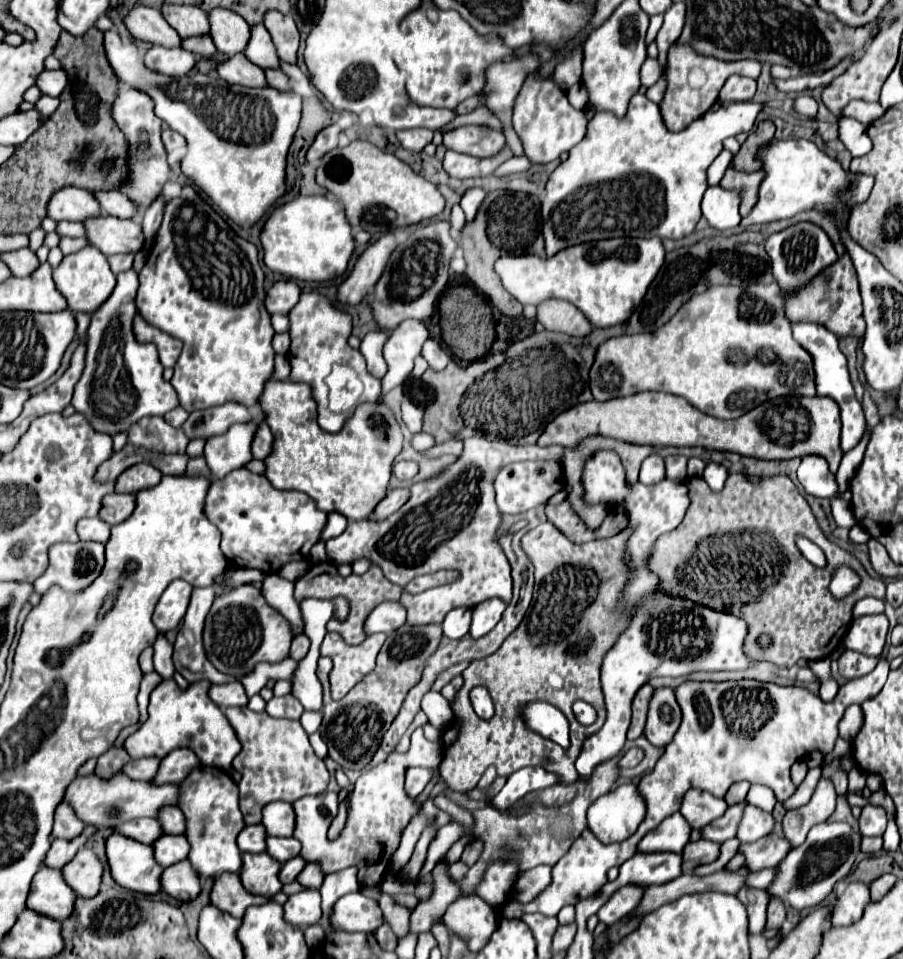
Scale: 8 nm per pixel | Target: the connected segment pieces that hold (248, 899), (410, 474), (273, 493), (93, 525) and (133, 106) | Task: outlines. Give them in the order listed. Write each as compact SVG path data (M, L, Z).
M220 874L214 882L210 900L216 908L222 912L234 914L234 918L242 918L250 906L262 906L266 902L272 902L268 896L254 896L244 886L238 874Z
M396 462L394 464L394 476L398 480L410 480L418 474L418 464L416 462Z
M236 470L234 474L230 474L228 478L224 478L224 480L214 480L212 484L210 484L210 490L208 490L208 496L206 496L206 516L208 516L208 520L222 532L222 544L220 544L220 550L222 550L222 554L228 558L228 562L232 562L232 564L236 564L238 568L256 568L256 570L260 570L260 572L264 572L264 574L276 574L284 564L288 564L288 562L292 562L292 560L308 560L308 556L310 556L310 548L320 540L320 534L322 534L322 530L324 530L324 526L326 526L326 514L322 514L316 506L314 506L314 500L310 498L310 496L306 496L306 494L302 494L302 492L294 492L294 490L274 490L274 486L270 486L270 482L268 482L268 478L264 478L264 476L258 476L258 474L252 474L250 470Z
M84 518L78 522L78 536L84 542L106 544L110 540L110 526L100 518Z
M128 84L120 86L118 102L114 102L112 114L114 114L114 120L118 122L120 130L130 140L130 166L134 164L134 186L130 186L130 190L124 190L124 192L130 198L134 198L134 202L138 202L142 206L142 210L146 210L146 206L150 206L150 202L162 192L162 186L168 182L170 168L166 162L164 144L160 140L162 120L158 120L158 116L154 114L152 98L146 92L132 88Z

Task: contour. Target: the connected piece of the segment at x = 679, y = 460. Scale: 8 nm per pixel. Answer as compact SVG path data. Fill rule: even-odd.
M668 456L666 458L666 478L670 480L684 480L688 474L686 474L686 462L688 458L684 456Z

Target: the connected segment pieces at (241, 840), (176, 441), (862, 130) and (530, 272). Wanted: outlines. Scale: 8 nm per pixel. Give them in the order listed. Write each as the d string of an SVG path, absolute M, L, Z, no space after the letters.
M254 824L254 826L246 826L240 836L238 836L238 848L242 852L250 852L250 854L262 854L266 852L266 828L262 824Z
M146 416L138 420L128 430L130 444L146 448L152 452L184 452L188 446L188 436L164 422L162 416Z
M842 118L838 120L840 126L840 140L844 142L844 146L850 151L852 156L862 156L868 154L872 148L872 142L866 133L867 127L852 118Z
M614 238L562 250L548 260L532 254L504 256L496 262L496 272L504 288L520 304L538 306L544 300L560 298L574 304L594 328L606 328L622 324L632 316L662 268L664 254L660 238Z

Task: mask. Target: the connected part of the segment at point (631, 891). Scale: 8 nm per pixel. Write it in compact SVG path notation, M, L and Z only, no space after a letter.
M624 886L622 890L618 890L618 894L614 894L614 898L610 898L602 906L602 910L598 910L598 920L604 922L606 926L616 924L626 914L630 914L630 910L634 910L638 906L642 892L644 890L638 886Z

